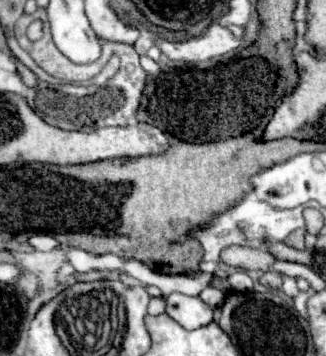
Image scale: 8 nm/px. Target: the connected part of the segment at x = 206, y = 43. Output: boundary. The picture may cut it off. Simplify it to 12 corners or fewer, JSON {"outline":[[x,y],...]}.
{"outline":[[212,22],[182,42],[156,36],[170,60],[210,60],[236,50],[238,38]]}

